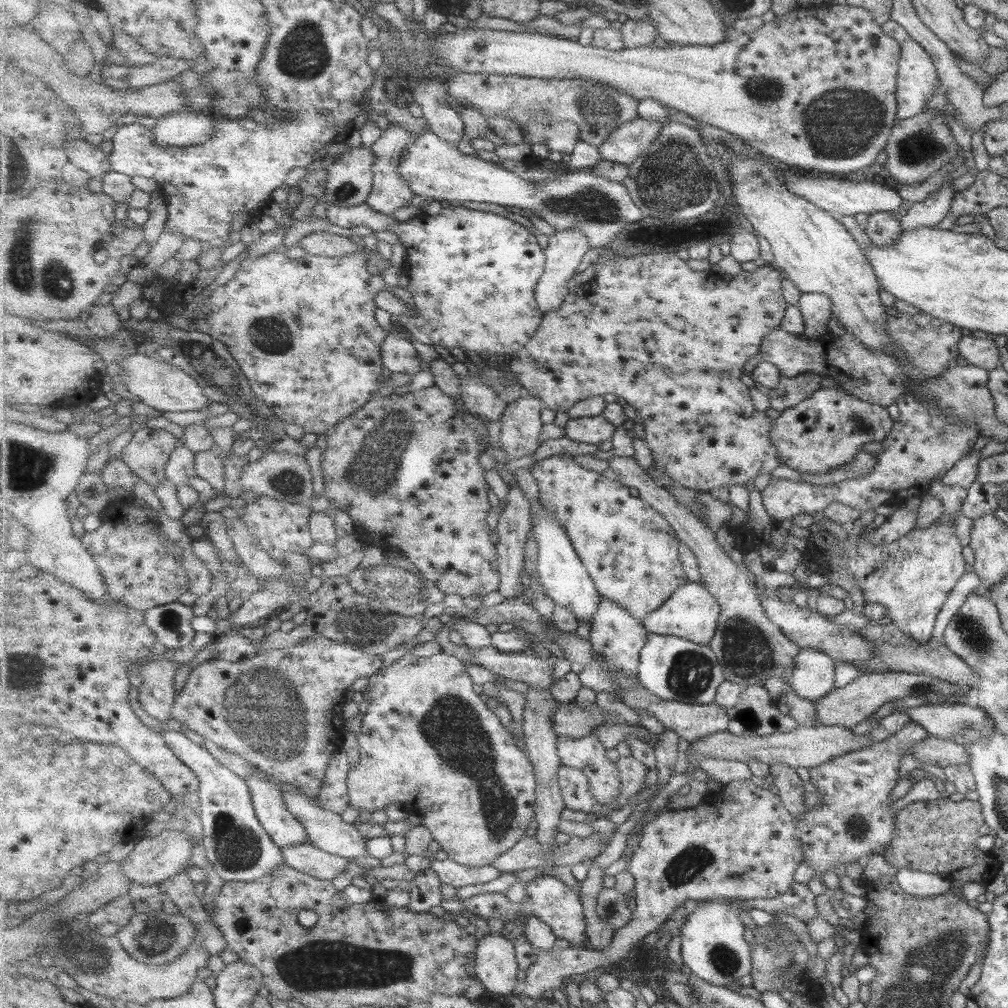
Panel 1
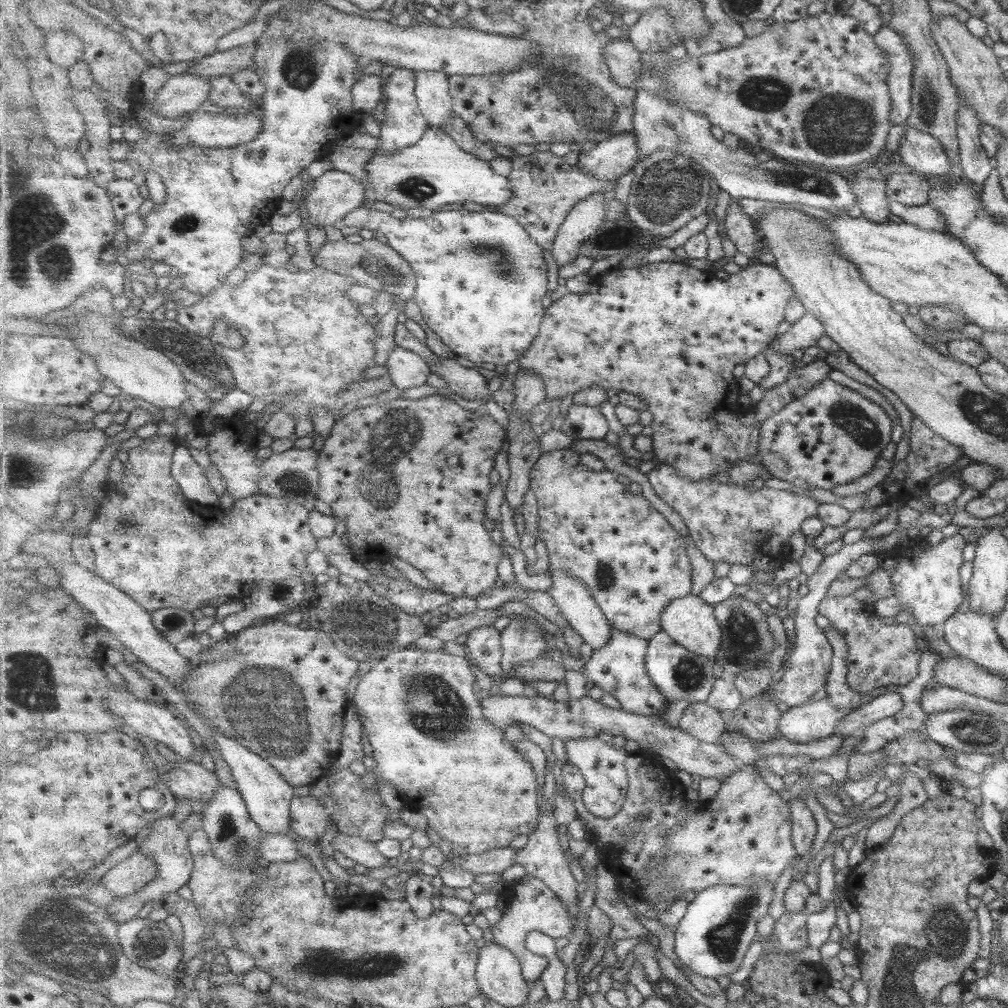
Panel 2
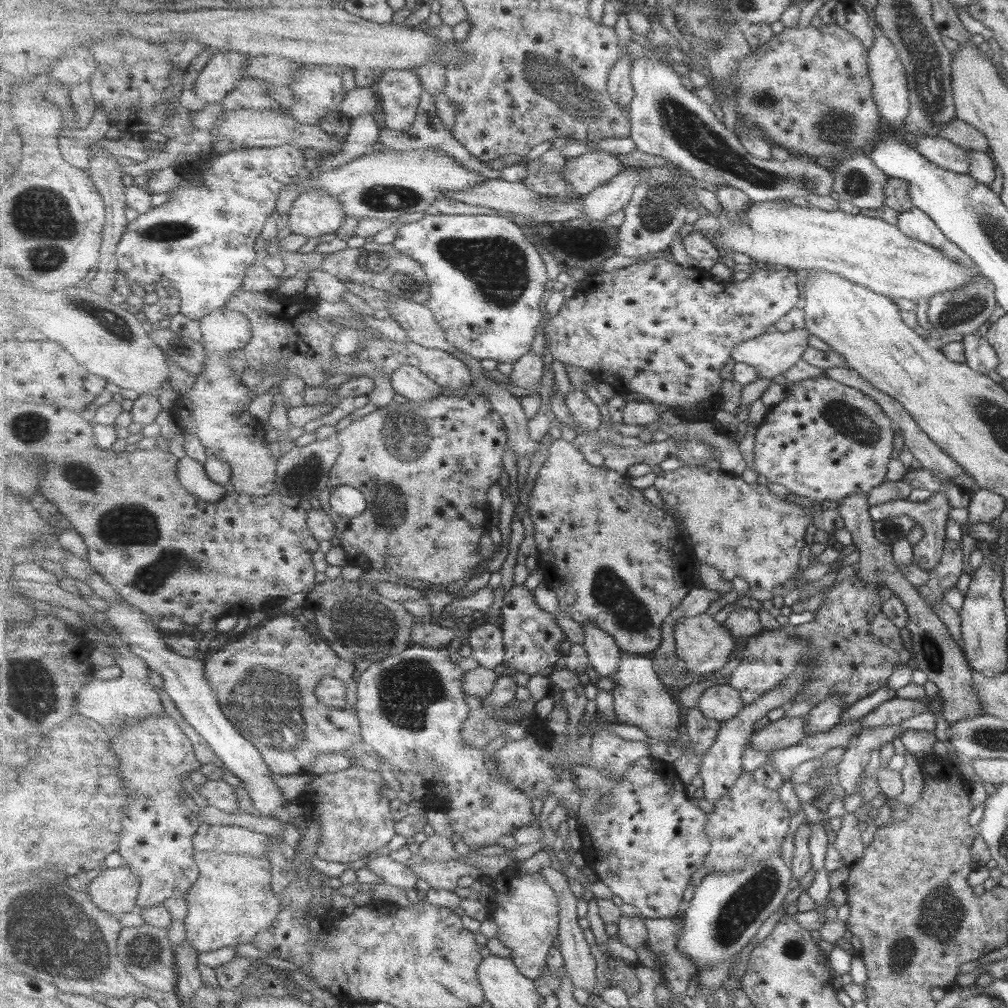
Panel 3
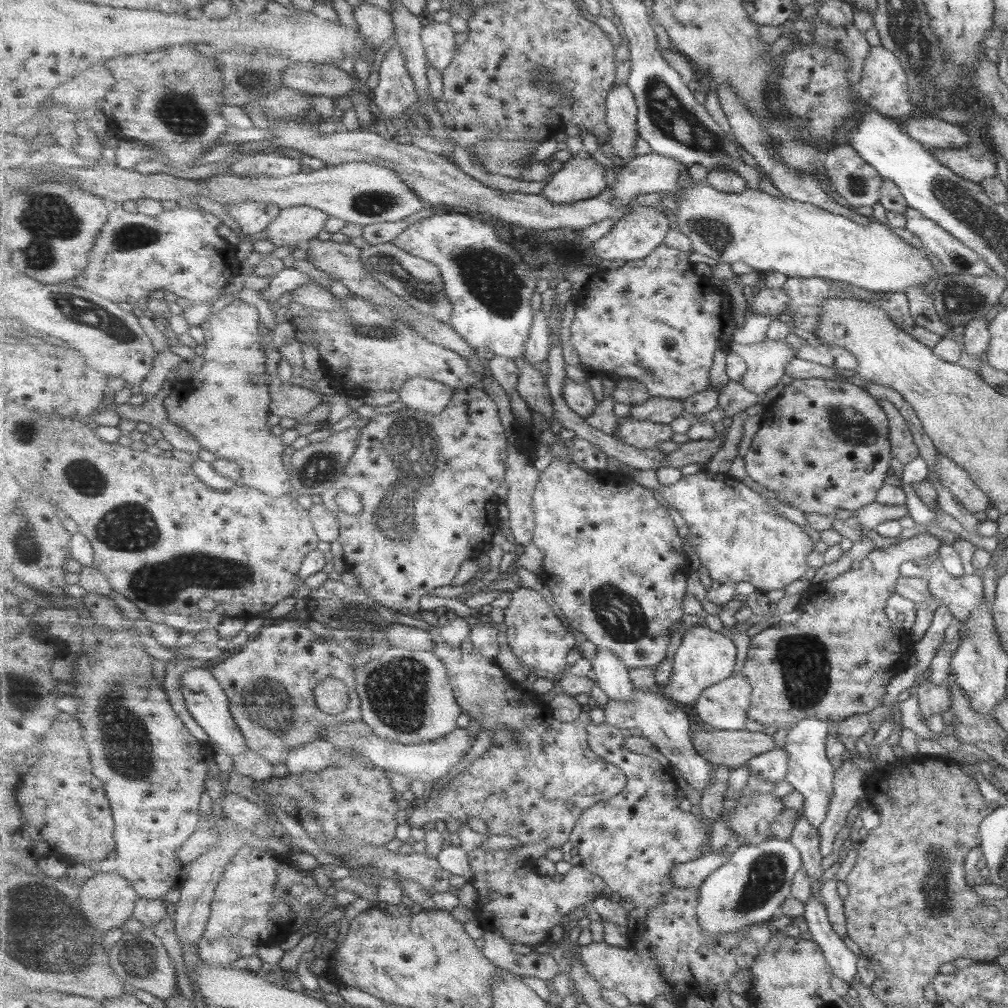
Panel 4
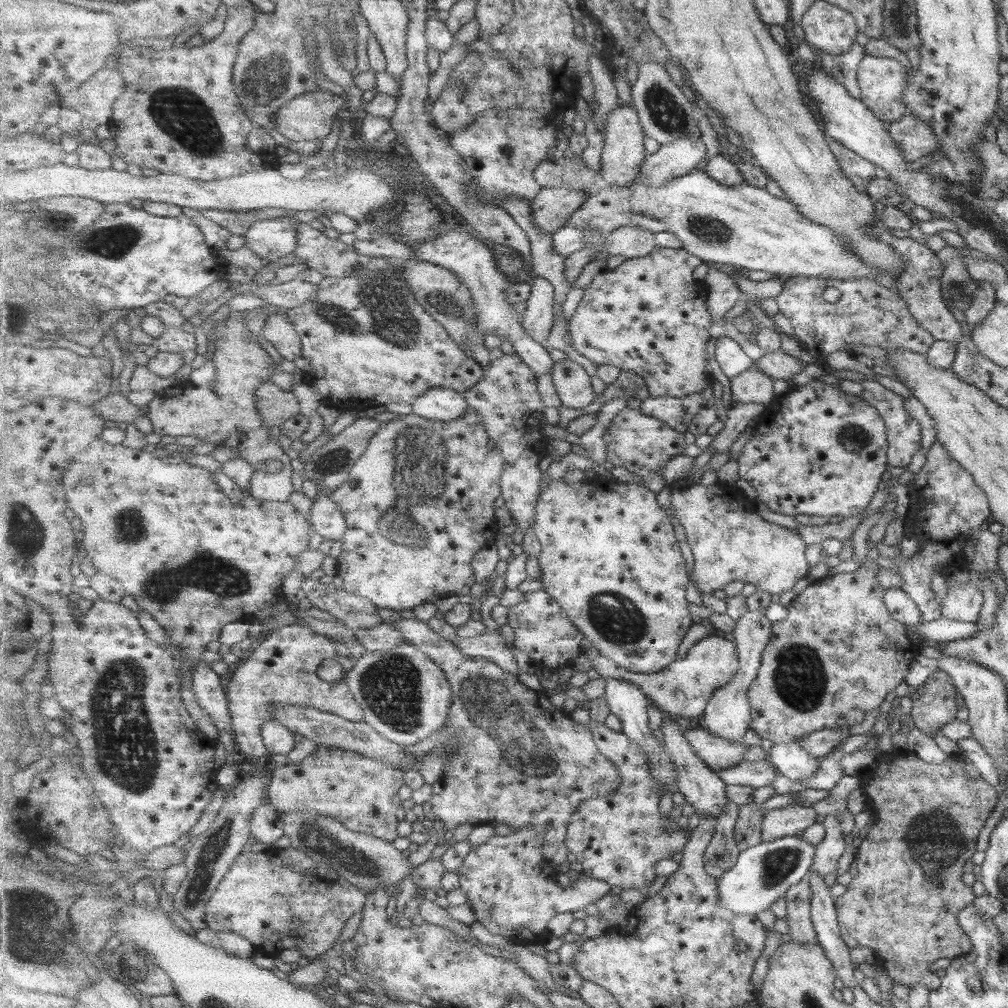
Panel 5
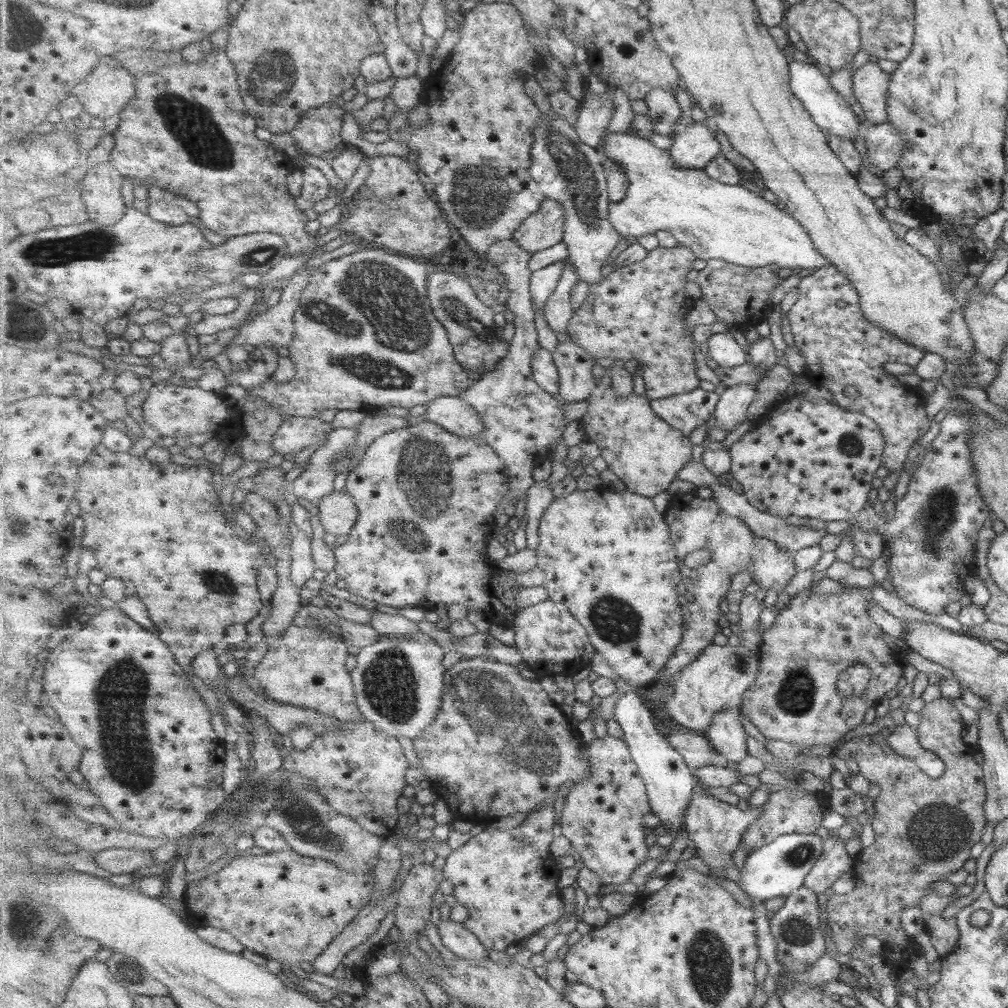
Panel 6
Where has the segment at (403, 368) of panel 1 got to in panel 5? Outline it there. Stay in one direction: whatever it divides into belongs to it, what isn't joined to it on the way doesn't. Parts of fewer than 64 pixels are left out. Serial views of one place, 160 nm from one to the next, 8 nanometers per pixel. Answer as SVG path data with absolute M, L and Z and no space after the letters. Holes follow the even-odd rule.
M434 386L412 404L414 415L431 420L455 420L465 415L467 409L469 406L464 394L445 386Z

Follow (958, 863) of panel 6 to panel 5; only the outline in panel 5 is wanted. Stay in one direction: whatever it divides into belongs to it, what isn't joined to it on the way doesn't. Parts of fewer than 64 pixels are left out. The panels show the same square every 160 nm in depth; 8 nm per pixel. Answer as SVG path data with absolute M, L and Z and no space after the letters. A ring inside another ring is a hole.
M941 669L933 671L922 687L921 696L912 698L909 722L921 733L930 736L955 719L954 696L957 690L948 674ZM892 750L890 753L878 754L875 762L871 774L869 774L867 778L862 779L862 784L860 785L865 796L873 802L875 822L871 825L871 829L856 848L856 854L853 856L853 862L851 864L852 878L846 886L846 893L839 899L836 899L834 903L840 937L848 949L861 946L873 948L875 956L883 960L883 972L893 983L897 982L897 984L907 986L908 988L910 988L912 984L923 983L929 991L935 990L940 984L940 979L935 975L934 971L931 972L929 970L929 962L933 962L938 958L952 959L953 957L964 955L966 952L969 952L971 948L968 936L959 928L956 921L956 912L960 911L964 906L967 906L974 899L972 888L965 886L961 881L961 875L963 874L962 868L963 864L969 861L971 855L976 852L975 841L977 834L979 834L979 830L983 828L985 820L987 820L992 808L997 803L997 793L995 793L995 790L993 790L987 782L983 782L981 777L975 780L970 778L961 770L951 756L945 760L945 762L933 765L922 763L913 752L908 750Z

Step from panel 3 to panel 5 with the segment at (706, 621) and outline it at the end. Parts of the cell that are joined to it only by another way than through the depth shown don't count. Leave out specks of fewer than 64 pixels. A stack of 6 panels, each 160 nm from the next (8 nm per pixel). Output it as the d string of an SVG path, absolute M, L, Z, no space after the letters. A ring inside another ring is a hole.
M709 634L695 643L686 657L673 661L661 673L631 672L617 666L615 661L601 654L592 663L594 670L605 679L624 678L636 684L660 711L665 711L688 725L701 724L709 700L722 686L732 682L740 670L740 657L737 656L736 645L735 641Z

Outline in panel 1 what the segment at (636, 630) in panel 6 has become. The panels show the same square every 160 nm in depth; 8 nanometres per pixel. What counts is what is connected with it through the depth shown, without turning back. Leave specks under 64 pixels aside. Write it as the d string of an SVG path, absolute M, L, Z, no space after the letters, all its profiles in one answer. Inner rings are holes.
M561 453L533 462L529 466L539 488L539 497L565 527L577 554L588 568L592 579L596 581L600 596L620 604L635 618L643 621L688 582L678 534L661 511L640 496L633 496L621 479L607 478L602 473L589 470L581 466L574 457Z

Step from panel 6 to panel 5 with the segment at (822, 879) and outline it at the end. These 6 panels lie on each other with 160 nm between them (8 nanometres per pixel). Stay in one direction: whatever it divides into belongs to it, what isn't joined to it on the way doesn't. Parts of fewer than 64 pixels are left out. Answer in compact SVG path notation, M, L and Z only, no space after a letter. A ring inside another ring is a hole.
M824 816L821 823L824 829L824 837L816 844L811 872L823 877L830 872L837 872L839 858L844 854L845 843L839 827L840 818L836 816Z

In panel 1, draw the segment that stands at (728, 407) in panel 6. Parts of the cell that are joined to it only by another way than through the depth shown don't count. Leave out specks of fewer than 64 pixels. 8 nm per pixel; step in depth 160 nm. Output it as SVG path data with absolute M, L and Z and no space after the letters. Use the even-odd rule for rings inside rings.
M801 293L797 299L798 309L803 320L803 336L807 340L817 340L825 336L830 318L831 302L825 295Z

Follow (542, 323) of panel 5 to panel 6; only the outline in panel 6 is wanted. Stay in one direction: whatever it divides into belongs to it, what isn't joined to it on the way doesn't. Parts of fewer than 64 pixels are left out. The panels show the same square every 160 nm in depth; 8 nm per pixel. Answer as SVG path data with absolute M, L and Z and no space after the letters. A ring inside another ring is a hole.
M565 261L549 264L549 266L541 268L540 271L533 272L530 292L536 310L544 312L549 298L558 288L563 271L565 271Z

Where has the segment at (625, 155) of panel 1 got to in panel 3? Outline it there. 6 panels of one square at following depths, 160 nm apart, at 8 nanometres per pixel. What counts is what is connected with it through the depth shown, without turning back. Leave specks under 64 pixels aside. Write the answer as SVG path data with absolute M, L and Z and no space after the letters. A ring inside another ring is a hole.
M592 151L566 161L562 175L583 198L625 169L616 152Z

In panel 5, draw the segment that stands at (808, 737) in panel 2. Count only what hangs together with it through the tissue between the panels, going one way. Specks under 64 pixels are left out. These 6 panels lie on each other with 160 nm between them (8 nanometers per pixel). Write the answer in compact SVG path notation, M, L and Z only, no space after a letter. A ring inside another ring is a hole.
M702 724L688 725L685 737L705 764L717 772L743 762L743 754L749 749L744 743L727 741L727 738L711 733Z

